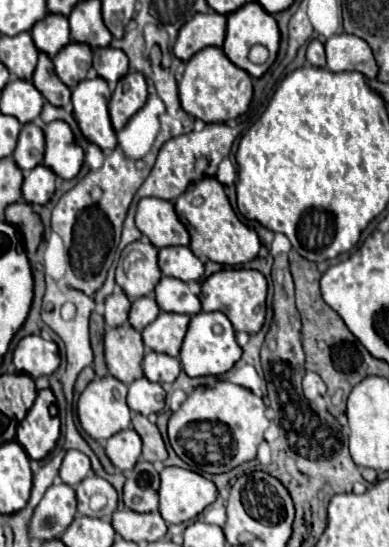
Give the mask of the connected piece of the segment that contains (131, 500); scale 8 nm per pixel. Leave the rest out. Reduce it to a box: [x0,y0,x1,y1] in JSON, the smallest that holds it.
[122,459,158,513]

